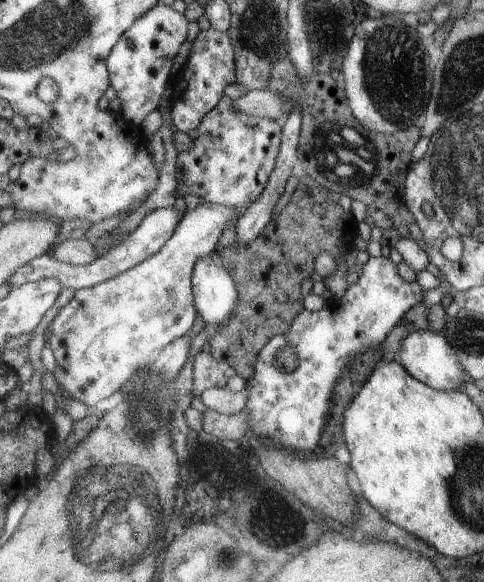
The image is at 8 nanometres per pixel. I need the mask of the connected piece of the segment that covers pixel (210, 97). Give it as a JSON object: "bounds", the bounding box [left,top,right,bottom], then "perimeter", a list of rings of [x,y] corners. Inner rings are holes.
{"bounds":[171,28,236,133],"perimeter":[[[215,28],[201,30],[191,42],[191,50],[183,64],[179,82],[173,87],[171,121],[173,129],[179,133],[188,133],[198,128],[204,115],[207,115],[221,99],[224,88],[236,82],[235,55],[226,31]]]}

